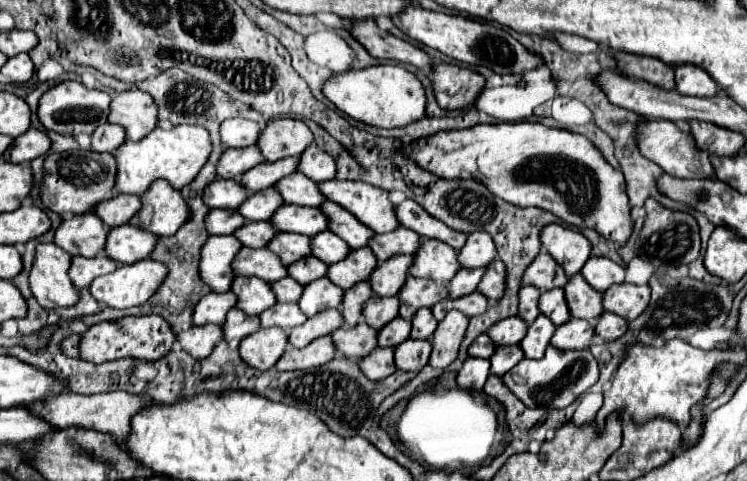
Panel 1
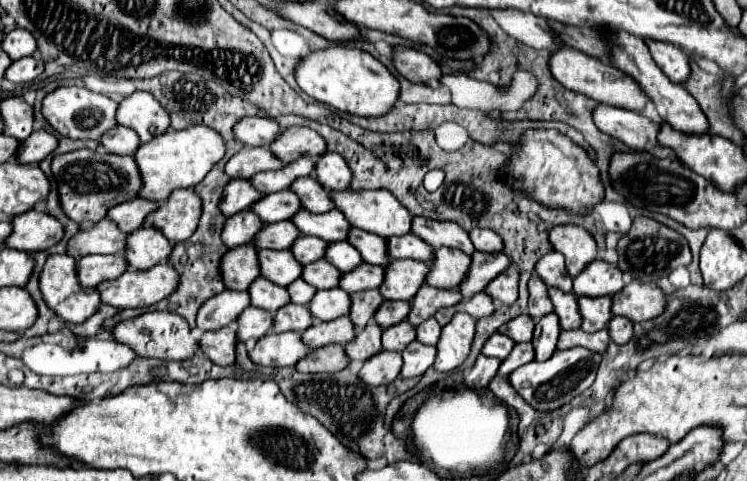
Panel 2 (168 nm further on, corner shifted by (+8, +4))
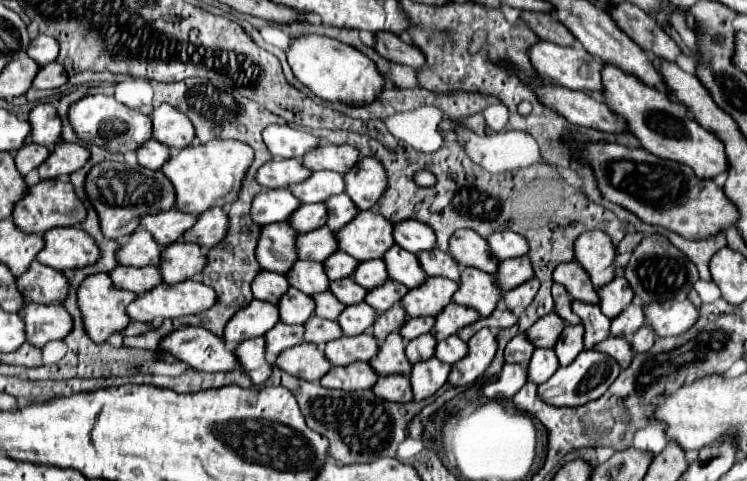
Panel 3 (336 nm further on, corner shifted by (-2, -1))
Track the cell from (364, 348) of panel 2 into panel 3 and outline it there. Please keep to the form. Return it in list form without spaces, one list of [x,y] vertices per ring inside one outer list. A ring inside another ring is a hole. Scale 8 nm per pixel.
[[[390,333],[386,341],[380,345],[380,351],[376,359],[370,359],[370,367],[378,371],[378,375],[390,375],[390,373],[410,373],[410,363],[404,355],[404,341],[400,333]]]

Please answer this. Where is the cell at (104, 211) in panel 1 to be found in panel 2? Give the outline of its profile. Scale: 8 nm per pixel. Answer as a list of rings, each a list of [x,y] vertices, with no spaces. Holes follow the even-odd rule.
[[[134,198],[132,202],[124,202],[122,206],[114,206],[112,212],[108,212],[108,218],[112,218],[120,230],[126,234],[132,234],[144,226],[144,220],[148,214],[152,214],[158,208],[158,202],[146,200],[146,198]]]

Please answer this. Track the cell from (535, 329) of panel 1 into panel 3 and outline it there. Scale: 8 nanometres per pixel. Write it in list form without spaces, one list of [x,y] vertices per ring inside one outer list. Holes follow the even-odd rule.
[[[582,325],[564,327],[562,339],[558,339],[558,343],[554,345],[554,351],[556,351],[558,361],[560,361],[562,367],[570,365],[576,359],[576,355],[582,351],[582,347],[584,347],[582,335],[584,335],[584,327]]]

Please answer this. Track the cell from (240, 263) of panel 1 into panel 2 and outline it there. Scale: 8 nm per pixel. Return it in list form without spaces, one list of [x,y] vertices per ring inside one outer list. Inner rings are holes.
[[[258,250],[262,276],[278,286],[288,286],[302,276],[302,264],[290,250]]]

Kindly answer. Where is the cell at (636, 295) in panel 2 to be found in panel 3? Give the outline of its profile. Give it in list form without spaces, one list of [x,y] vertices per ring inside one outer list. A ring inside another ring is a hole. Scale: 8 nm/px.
[[[670,299],[670,303],[648,303],[644,305],[644,311],[646,325],[650,325],[658,337],[680,335],[698,319],[698,309],[688,299]]]

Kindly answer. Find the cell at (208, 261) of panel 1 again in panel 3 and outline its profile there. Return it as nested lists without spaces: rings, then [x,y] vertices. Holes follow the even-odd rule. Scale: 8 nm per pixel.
[[[260,271],[254,277],[254,283],[250,285],[254,291],[254,297],[260,301],[268,301],[268,303],[278,303],[278,299],[286,293],[288,283],[284,275],[278,273],[270,273],[270,271]]]

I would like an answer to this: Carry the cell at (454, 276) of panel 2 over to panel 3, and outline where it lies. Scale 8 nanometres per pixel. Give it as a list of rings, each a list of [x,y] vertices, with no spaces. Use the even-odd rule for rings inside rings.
[[[466,267],[462,269],[458,291],[454,295],[454,303],[476,309],[482,317],[490,315],[500,299],[500,289],[494,283],[494,275],[488,275],[480,269]]]

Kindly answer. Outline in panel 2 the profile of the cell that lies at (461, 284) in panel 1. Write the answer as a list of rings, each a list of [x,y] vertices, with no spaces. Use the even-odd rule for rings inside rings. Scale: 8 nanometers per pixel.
[[[474,252],[472,270],[468,272],[468,282],[464,282],[464,286],[460,286],[462,296],[472,298],[474,294],[482,292],[510,264],[512,264],[512,260],[504,252]]]

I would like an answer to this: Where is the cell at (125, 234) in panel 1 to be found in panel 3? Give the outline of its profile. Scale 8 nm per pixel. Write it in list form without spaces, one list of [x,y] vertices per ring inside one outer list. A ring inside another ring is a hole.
[[[178,241],[162,247],[162,263],[158,265],[158,269],[162,271],[162,279],[166,283],[180,283],[200,273],[204,265],[206,257],[202,255],[202,249],[198,245]]]

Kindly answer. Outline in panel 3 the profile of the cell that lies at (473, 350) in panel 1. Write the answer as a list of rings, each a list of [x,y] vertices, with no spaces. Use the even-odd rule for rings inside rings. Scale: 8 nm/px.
[[[516,335],[504,351],[504,361],[506,363],[528,363],[532,357],[534,345],[526,339],[526,335]]]

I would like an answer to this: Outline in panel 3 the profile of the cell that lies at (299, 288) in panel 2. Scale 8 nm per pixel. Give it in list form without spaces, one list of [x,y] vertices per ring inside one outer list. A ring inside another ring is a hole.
[[[324,291],[322,295],[312,295],[312,299],[314,299],[314,303],[316,303],[314,315],[324,317],[324,319],[336,321],[338,315],[340,315],[340,311],[344,309],[344,305],[342,305],[338,299],[334,299],[334,295],[332,295],[330,291]]]

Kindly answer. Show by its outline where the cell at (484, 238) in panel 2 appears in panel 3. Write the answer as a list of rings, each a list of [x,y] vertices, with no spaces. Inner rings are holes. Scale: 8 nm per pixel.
[[[496,231],[488,237],[488,245],[492,253],[502,261],[502,259],[512,259],[512,257],[522,257],[528,253],[526,239],[514,231]]]

